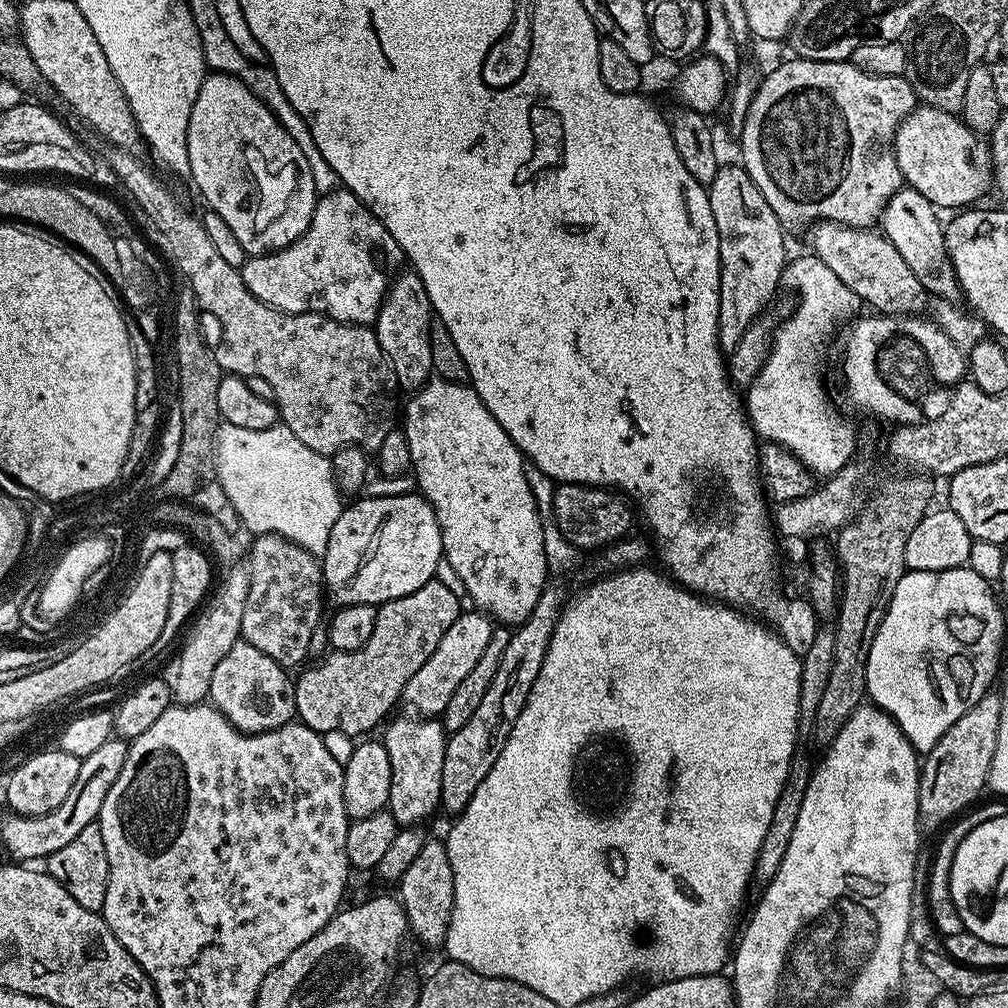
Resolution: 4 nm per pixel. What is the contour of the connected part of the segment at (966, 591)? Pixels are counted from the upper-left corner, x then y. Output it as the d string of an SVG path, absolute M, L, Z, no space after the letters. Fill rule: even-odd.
M969 566L944 571L908 570L895 586L895 592L890 598L888 609L884 612L882 622L874 634L874 642L870 646L870 654L866 662L866 692L877 707L888 712L898 722L900 729L906 734L907 740L915 746L917 753L927 754L936 745L938 738L962 714L966 714L966 710L970 710L970 706L974 706L974 702L981 700L985 693L993 687L992 679L995 678L996 671L1000 668L1000 651L1004 648L1004 612L1000 608L999 602L1001 603L990 581Z

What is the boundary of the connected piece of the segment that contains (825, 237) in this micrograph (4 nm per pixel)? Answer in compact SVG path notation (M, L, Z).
M817 220L807 229L808 244L811 255L822 258L834 274L838 274L850 290L854 290L861 302L868 304L869 309L886 316L907 317L907 312L920 314L924 303L930 300L922 282L910 266L906 266L902 254L894 250L894 246L879 231L872 228L851 228L849 224L835 224L833 220Z

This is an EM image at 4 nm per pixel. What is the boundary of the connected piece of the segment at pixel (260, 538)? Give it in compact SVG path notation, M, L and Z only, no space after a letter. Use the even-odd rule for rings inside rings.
M266 532L255 537L256 540L252 544L252 549L248 552L248 559L246 565L249 572L249 598L246 600L246 610L241 622L241 637L246 642L250 642L250 646L258 646L258 650L262 650L262 654L266 654L270 658L274 658L274 662L278 662L286 670L292 670L295 664L303 665L309 659L310 649L312 646L312 639L314 634L321 627L322 616L320 620L320 592L322 596L322 589L324 588L324 573L322 571L322 564L315 556L311 556L307 550L302 546L298 546L294 542L290 542L285 536L279 536L273 532Z

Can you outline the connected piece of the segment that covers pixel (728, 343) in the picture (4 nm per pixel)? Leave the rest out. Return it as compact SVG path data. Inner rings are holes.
M739 163L720 166L717 170L717 176L712 182L706 186L706 198L710 202L710 210L714 210L714 226L718 226L718 238L720 239L720 309L718 310L718 334L720 335L720 347L725 353L731 354L736 348L736 343L742 338L742 334L746 334L746 330L750 330L750 326L757 323L761 319L760 311L767 306L772 300L772 295L776 292L776 287L781 287L784 279L784 265L786 263L786 255L784 256L784 232L785 225L774 214L774 210L770 210L770 202L766 202L766 198L762 198L762 190L758 190L758 186L754 186L754 182L750 178L750 174Z

